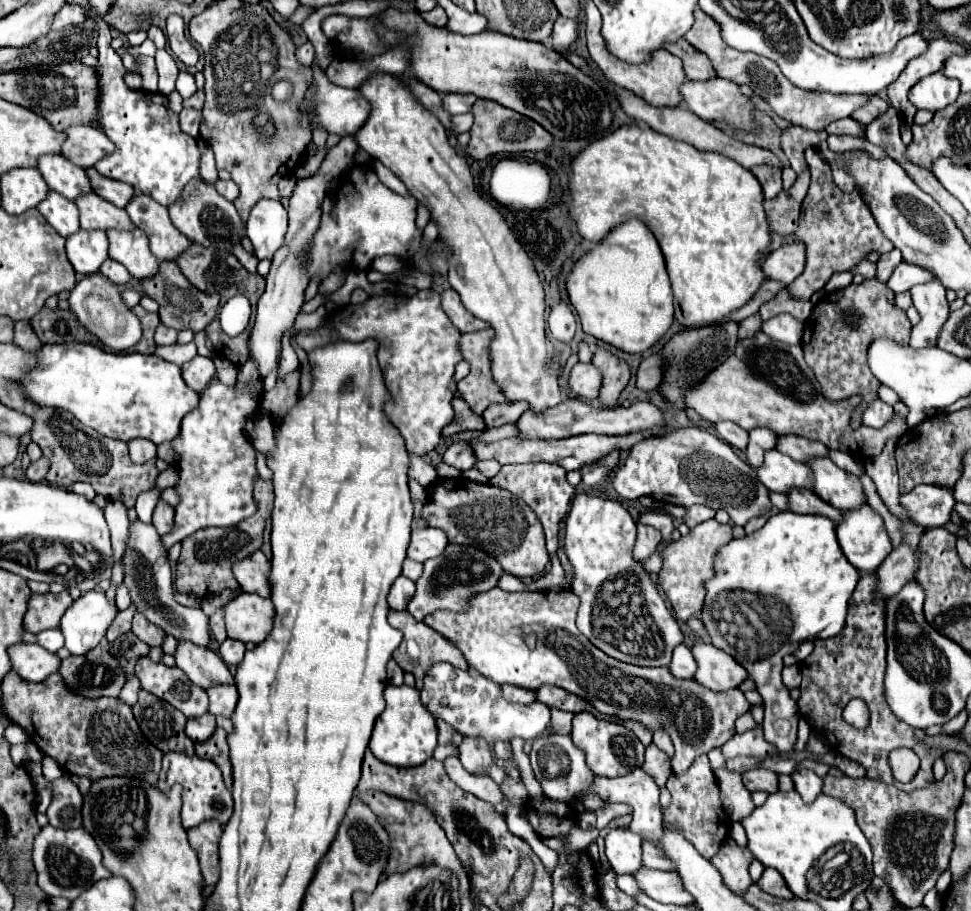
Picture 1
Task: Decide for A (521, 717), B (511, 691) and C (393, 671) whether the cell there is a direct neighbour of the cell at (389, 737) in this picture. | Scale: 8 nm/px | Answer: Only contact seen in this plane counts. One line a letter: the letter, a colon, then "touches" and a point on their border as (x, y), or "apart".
A: touches (424, 705)
B: apart
C: touches (395, 685)

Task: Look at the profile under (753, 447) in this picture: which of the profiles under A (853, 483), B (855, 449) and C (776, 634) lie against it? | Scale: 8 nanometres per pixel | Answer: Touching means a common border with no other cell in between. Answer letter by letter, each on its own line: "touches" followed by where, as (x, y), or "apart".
A: apart
B: touches (765, 428)
C: apart

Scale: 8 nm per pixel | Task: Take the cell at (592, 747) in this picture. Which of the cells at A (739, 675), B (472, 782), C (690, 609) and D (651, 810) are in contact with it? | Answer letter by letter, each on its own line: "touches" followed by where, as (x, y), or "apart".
A: apart
B: apart
C: apart
D: touches (618, 775)

